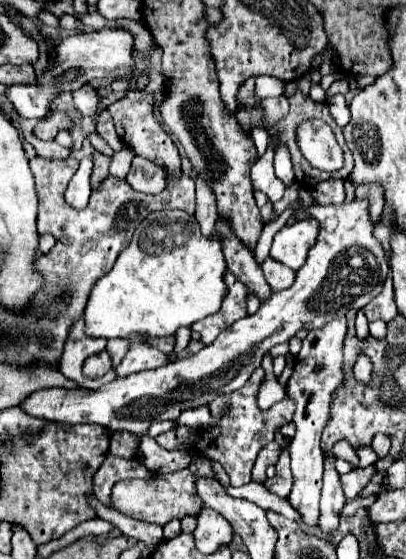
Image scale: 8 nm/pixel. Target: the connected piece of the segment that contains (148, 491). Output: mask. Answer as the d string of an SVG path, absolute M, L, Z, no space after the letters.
M198 458L186 470L178 470L172 474L156 474L156 478L148 478L148 480L132 478L132 480L116 482L112 488L112 494L110 494L110 508L118 510L130 518L154 522L160 526L164 526L166 522L170 522L174 518L184 518L186 514L196 516L198 510L202 510L202 506L204 506L194 490L194 482L199 477L214 477L210 462L206 458Z

